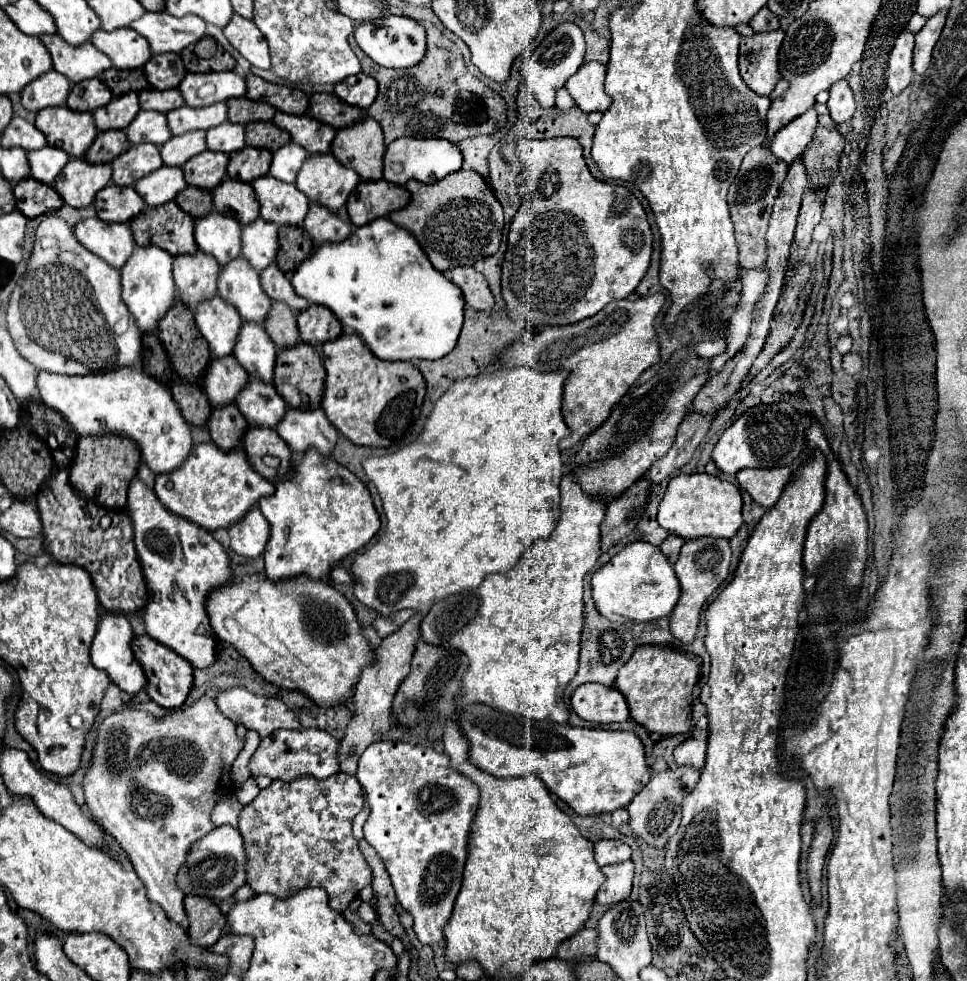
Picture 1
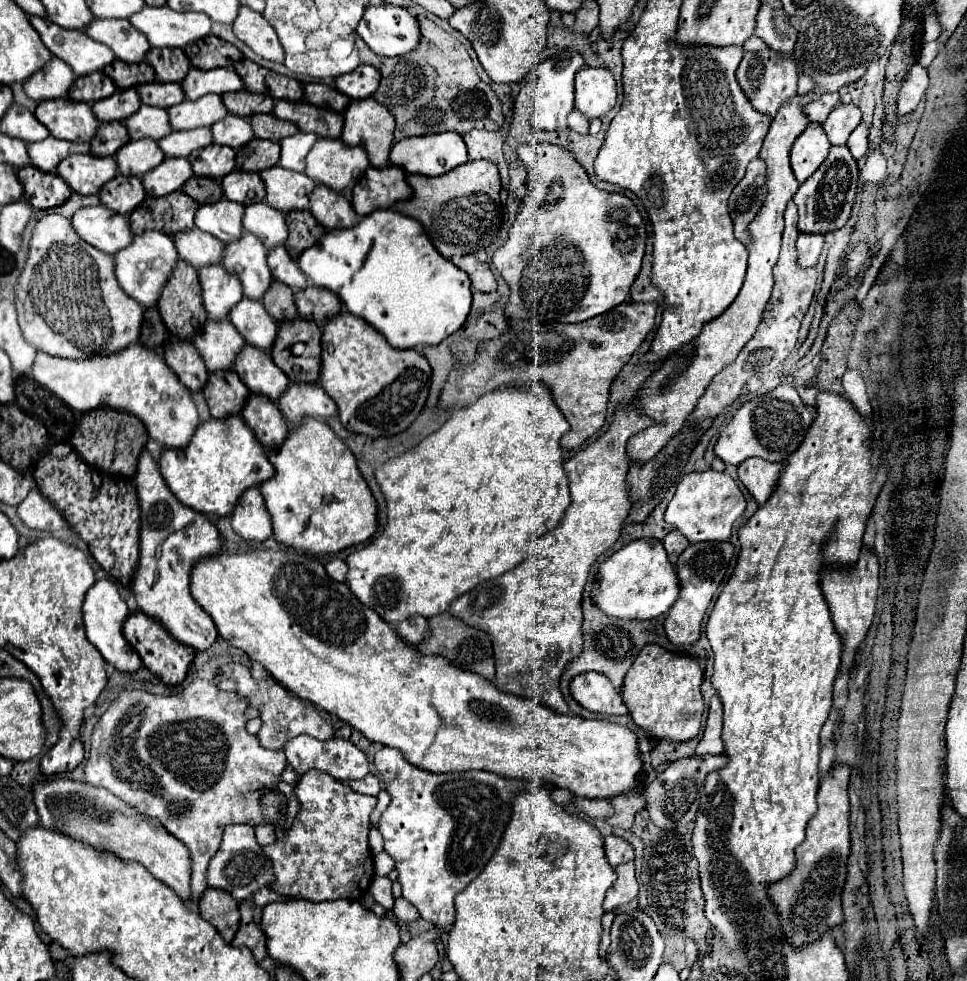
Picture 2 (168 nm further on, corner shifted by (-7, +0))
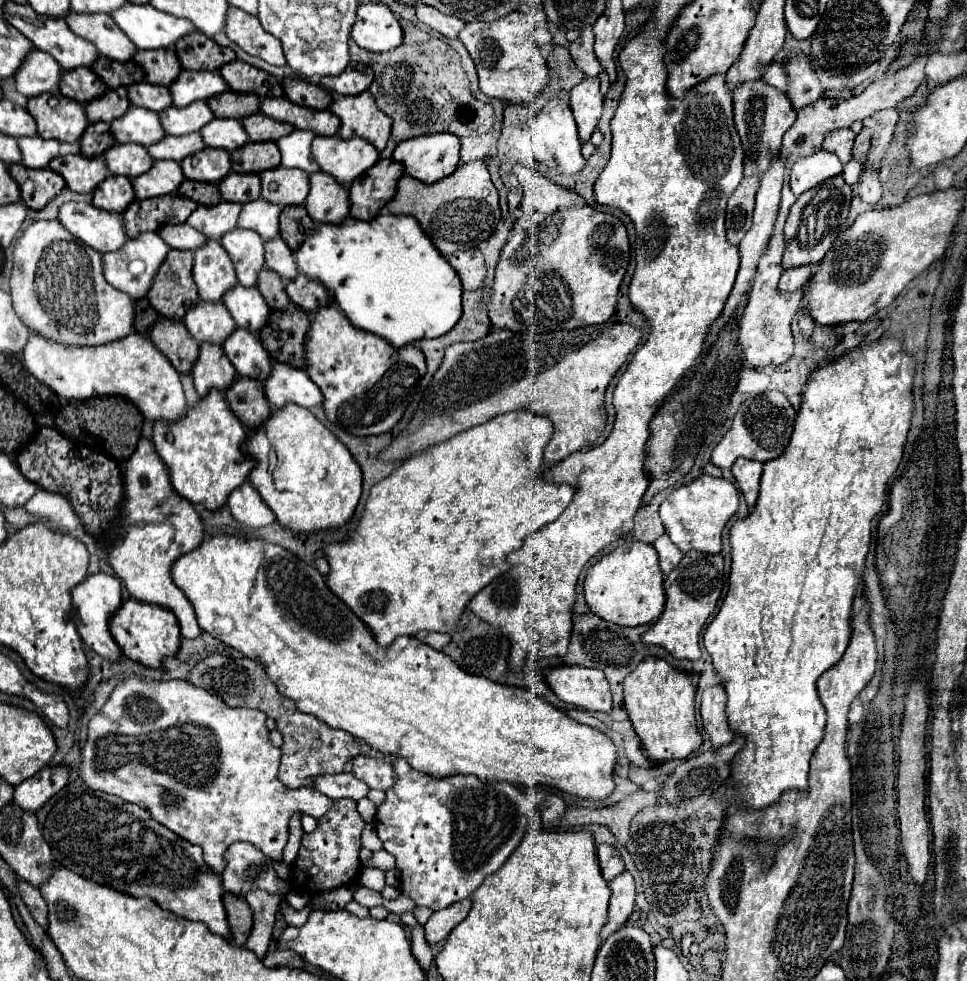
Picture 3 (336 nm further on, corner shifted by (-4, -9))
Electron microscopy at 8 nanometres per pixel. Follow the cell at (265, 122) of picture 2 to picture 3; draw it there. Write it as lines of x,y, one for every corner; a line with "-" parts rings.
261,112
251,114
251,116
243,118
241,122
243,122
245,132
249,134
249,140
253,140
253,142
267,142
267,140
269,142
277,142
279,138
283,138
283,136
293,132
291,124
271,120
267,116
263,116

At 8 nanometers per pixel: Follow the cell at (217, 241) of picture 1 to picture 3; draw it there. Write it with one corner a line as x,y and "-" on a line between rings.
219,202
215,206
197,206
187,218
187,222
203,232
207,238
221,238
225,232
237,226
237,216
241,212
241,204
233,202

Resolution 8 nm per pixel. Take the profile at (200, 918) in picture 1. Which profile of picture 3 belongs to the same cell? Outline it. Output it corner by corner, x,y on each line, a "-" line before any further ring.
225,894
223,896
223,904
229,916
229,926
231,926
231,934
233,934
233,942
237,946
245,946
249,934
251,934
251,926
253,926
253,914
251,908
247,906
245,898
241,900
235,894

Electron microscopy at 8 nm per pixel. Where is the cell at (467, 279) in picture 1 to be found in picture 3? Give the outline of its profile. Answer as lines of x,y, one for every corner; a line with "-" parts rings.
479,248
475,250
459,250
447,256
449,264
457,270
463,290
477,290
483,286
485,280
485,262

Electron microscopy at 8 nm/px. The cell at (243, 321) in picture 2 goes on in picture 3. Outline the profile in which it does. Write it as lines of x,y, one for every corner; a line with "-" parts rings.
239,284
233,286
223,296
223,304
229,308
235,324
241,328
257,332
267,322
269,306
255,286
251,290
247,290
245,286
239,286

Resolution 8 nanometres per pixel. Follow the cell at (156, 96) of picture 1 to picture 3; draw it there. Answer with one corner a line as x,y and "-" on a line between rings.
135,82
127,86
127,92
133,106
141,106
153,112
161,112
173,104
171,92
165,86
155,86
149,82

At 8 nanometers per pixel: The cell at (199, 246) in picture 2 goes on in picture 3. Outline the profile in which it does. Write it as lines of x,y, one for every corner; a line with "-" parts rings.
183,222
179,226
163,226
163,230
159,230
159,236
167,242
167,246
187,248
187,250
195,250
207,240
205,234
201,234
199,230
195,230
187,222

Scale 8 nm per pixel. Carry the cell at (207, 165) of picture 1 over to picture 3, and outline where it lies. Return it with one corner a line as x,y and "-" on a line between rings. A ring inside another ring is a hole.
203,148
197,154
185,158
181,162
181,168
185,178
189,180
219,182
229,174
231,160
229,160
229,152
223,148
-
193,158
197,162
193,162

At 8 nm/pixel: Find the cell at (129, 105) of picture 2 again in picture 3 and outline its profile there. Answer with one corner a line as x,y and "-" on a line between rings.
119,86
115,90
107,90
103,96
91,100
85,104
85,110
89,112
89,122
111,122
119,116
123,116
129,108
127,88

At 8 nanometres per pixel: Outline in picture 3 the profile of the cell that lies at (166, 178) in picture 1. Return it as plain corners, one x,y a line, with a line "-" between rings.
157,160
153,162
151,170
133,178
133,188
137,198
153,198
165,196
177,190
185,180
179,162
175,160

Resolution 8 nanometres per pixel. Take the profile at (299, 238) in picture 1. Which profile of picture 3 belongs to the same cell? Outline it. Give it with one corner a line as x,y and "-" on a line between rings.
303,204
299,206
287,206
281,212
281,238
291,246
291,250
297,250
299,244
313,232
315,222
309,218

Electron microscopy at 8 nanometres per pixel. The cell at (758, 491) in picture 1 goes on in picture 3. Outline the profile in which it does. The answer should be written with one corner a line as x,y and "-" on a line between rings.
737,458
735,466
731,468
731,472
733,472
733,476
735,476
737,484
739,484
739,490
741,490
741,494
743,494
749,508
753,508
755,502
757,502
761,470
763,470
761,462
747,460
747,458

